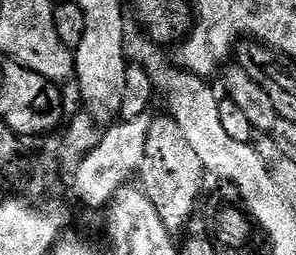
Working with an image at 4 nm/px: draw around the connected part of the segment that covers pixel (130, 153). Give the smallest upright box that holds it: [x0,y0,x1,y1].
[71,117,148,210]

